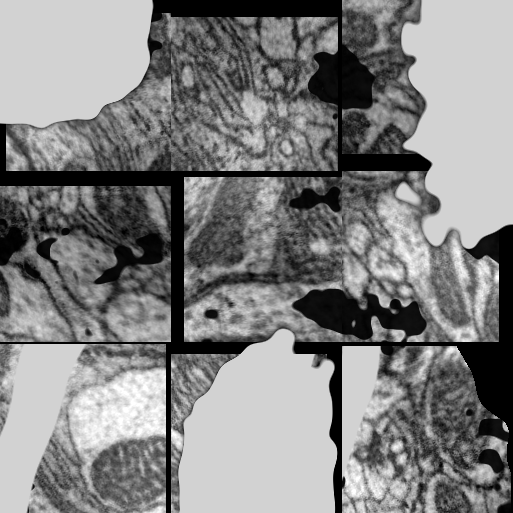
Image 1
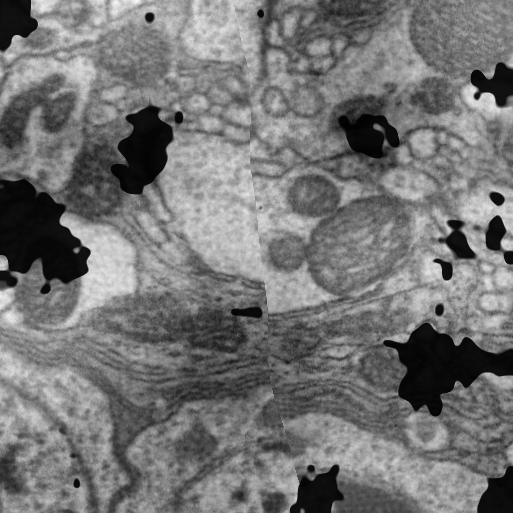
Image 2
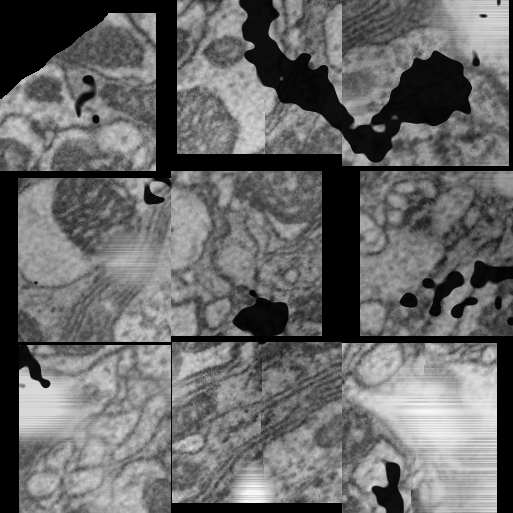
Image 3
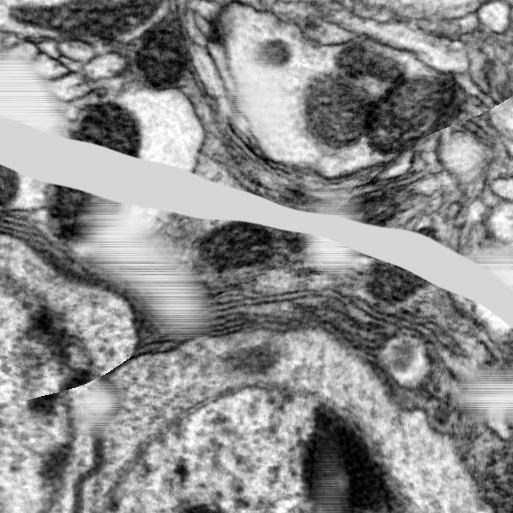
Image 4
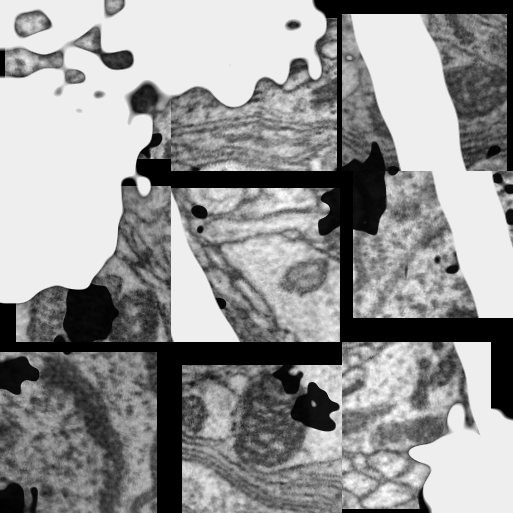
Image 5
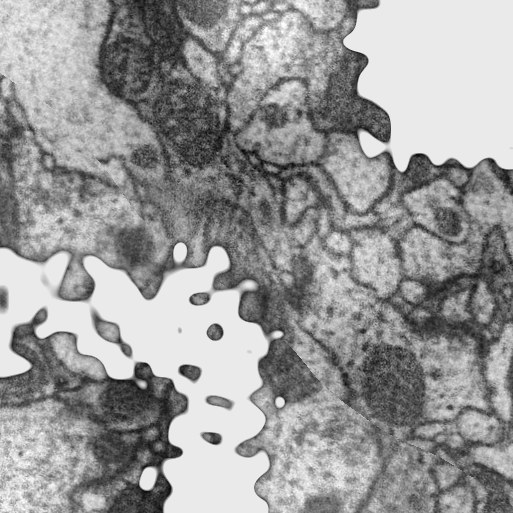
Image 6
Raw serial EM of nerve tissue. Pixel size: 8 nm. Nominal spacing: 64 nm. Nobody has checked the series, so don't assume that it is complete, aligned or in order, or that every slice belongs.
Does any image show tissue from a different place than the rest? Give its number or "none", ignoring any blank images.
6

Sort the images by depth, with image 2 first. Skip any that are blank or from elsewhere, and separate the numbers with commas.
2, 4, 3, 5, 1

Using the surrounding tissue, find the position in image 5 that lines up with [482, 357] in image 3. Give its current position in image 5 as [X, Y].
[375, 351]

